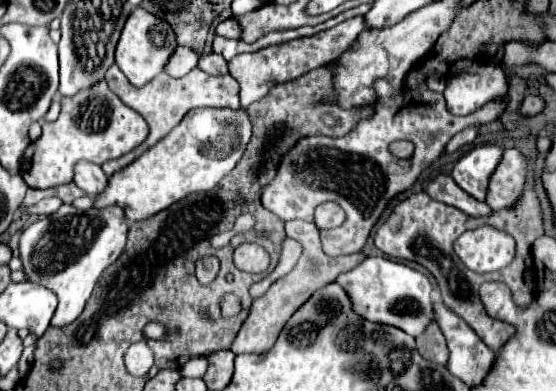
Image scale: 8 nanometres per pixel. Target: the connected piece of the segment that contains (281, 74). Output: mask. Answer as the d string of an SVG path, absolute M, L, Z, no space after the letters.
M355 16L351 20L345 20L343 24L329 28L325 32L319 32L315 36L305 36L299 40L289 40L285 44L275 44L275 46L267 46L261 48L253 54L239 54L229 62L229 70L227 70L227 62L219 56L219 54L209 54L209 56L201 56L199 60L199 68L207 74L231 74L239 86L241 86L241 106L247 108L253 102L259 102L261 98L265 98L269 94L269 90L277 84L285 84L291 80L297 80L299 76L325 66L329 62L333 62L335 58L339 58L343 52L347 52L351 48L351 44L357 40L357 36L365 30L365 16Z

